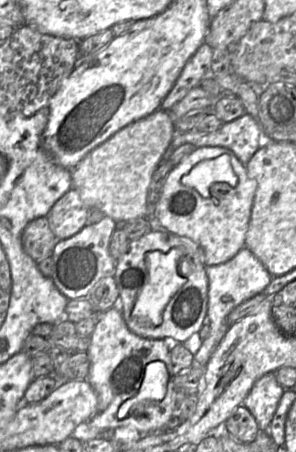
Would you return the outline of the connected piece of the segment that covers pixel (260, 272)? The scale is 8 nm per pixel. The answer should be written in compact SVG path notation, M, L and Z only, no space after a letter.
M246 246L229 261L206 266L206 272L208 276L207 315L210 322L210 331L195 354L196 362L203 366L207 365L230 327L227 322L228 314L239 304L259 293L263 293L273 278L261 261Z

